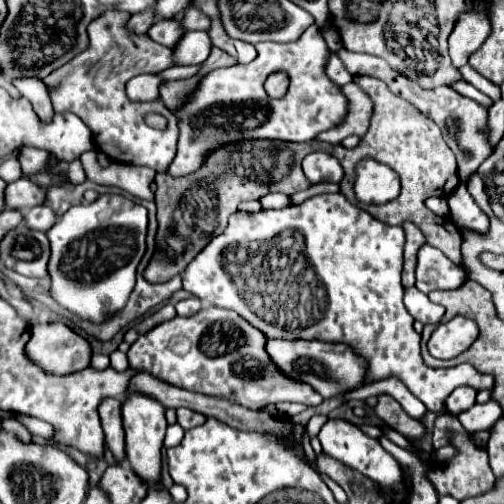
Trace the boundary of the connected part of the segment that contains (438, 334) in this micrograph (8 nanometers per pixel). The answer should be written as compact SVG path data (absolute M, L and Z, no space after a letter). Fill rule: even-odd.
M457 316L447 324L439 324L437 330L431 334L429 344L427 344L429 354L441 360L455 358L473 344L477 334L479 330L473 320Z

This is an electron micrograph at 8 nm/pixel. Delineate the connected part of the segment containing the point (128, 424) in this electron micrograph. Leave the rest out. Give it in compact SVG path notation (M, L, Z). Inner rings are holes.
M133 394L123 404L121 410L123 410L123 430L125 430L125 452L133 472L143 482L147 482L149 488L161 486L161 448L167 428L163 406L153 398L147 398L143 394Z

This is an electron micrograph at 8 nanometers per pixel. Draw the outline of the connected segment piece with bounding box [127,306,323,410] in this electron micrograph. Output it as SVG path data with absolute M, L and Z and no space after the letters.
M215 306L199 310L195 316L189 316L189 318L175 316L173 320L167 320L155 326L153 330L141 334L135 340L135 344L131 344L127 358L129 358L129 366L135 368L137 372L149 372L151 376L157 376L159 380L173 384L177 388L223 398L251 410L259 410L275 402L299 402L305 406L319 406L323 402L323 396L319 396L309 384L289 380L275 368L275 364L269 360L265 352L265 334L261 330L253 328L239 314L231 310L215 308Z

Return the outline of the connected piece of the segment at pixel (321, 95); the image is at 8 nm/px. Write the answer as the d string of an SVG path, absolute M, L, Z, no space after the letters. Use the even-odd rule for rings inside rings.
M309 26L299 40L289 42L289 44L277 44L277 42L259 42L257 46L257 58L249 64L235 64L229 68L217 68L209 72L207 76L201 78L201 84L197 84L195 92L179 104L179 108L173 112L179 124L179 142L177 142L177 154L173 162L167 168L167 174L171 176L187 176L191 172L197 172L205 162L211 152L217 148L229 146L225 142L239 142L239 140L285 140L285 142L309 142L313 140L319 132L329 130L337 124L343 122L345 112L347 112L347 100L341 94L341 88L335 86L325 70L323 64L327 62L329 48L319 32L317 26ZM283 70L289 74L289 90L281 100L273 100L265 94L263 82L271 72Z

